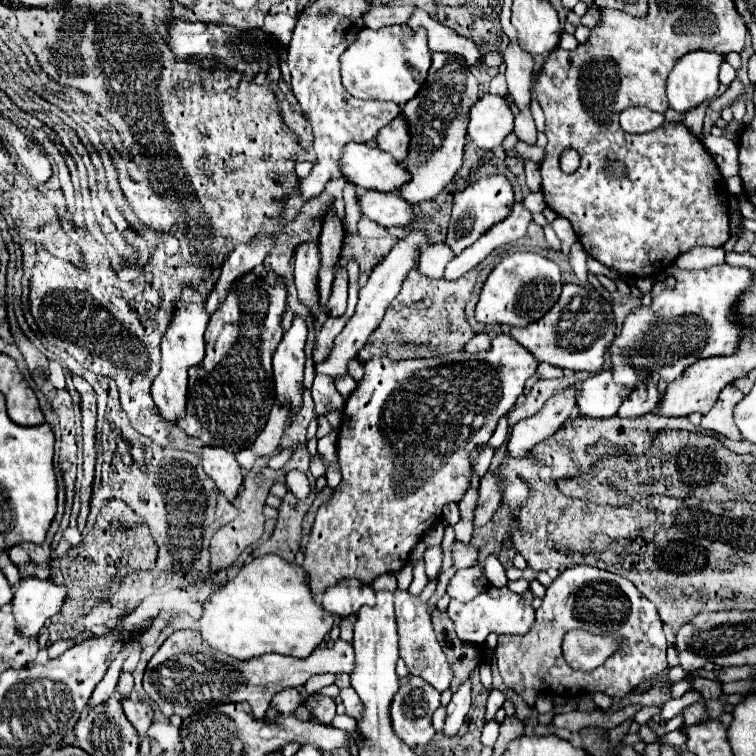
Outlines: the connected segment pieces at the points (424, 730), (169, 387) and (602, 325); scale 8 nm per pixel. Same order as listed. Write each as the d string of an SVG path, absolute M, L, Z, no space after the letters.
M413 674L401 678L401 686L391 702L391 724L393 724L395 734L411 748L429 744L429 740L435 734L435 728L431 726L431 716L439 708L439 704L441 704L439 692L429 682L421 680L419 676L413 676Z
M183 288L179 300L175 302L173 320L161 338L161 370L151 386L151 396L161 412L161 416L169 422L175 422L177 418L185 416L185 398L187 398L187 368L193 364L201 364L205 356L205 344L203 334L209 322L209 312L205 308L207 296L197 292L195 288Z
M565 284L557 304L541 320L525 328L511 328L509 336L513 336L513 340L527 348L539 362L547 362L563 370L597 374L605 362L605 350L615 336L613 330L615 316L607 300L601 298L597 290L577 284Z

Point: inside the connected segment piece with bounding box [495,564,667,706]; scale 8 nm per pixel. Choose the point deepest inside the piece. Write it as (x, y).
(585, 597)

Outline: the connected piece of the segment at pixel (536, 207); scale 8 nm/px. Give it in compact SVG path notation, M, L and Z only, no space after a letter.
M541 191L530 193L524 199L523 204L524 207L532 214L542 212L546 207L544 196Z

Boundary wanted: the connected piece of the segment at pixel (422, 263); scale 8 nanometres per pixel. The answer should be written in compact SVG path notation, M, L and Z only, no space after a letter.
M427 244L421 250L419 258L419 272L427 278L441 278L445 266L453 258L453 250L447 244Z

